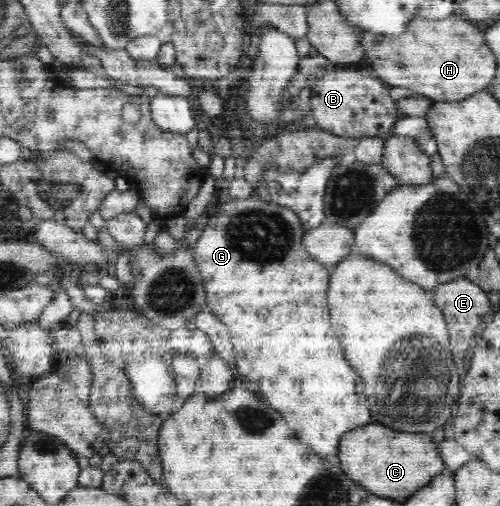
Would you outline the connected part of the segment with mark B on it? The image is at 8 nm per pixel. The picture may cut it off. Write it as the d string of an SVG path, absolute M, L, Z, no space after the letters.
M337 66L325 69L311 80L310 110L322 131L339 137L359 140L366 137L388 137L400 117L397 105L389 95L389 86L377 76L358 69Z

